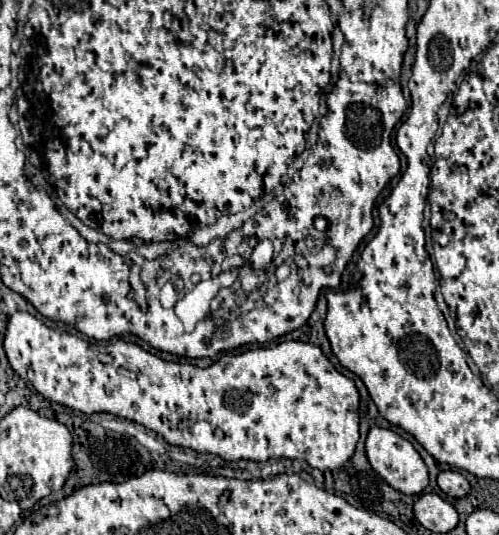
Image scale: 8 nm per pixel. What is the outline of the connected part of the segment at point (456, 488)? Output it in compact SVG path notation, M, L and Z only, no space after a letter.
M455 470L441 472L439 478L437 478L437 484L439 484L441 492L447 494L449 498L463 498L463 496L467 496L469 490L471 490L467 478L465 478L461 472L455 472Z

